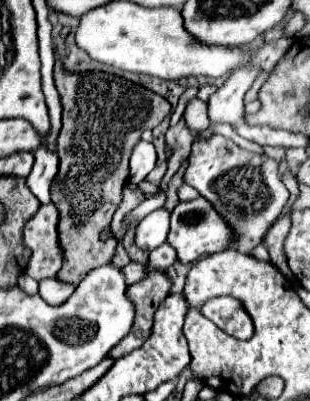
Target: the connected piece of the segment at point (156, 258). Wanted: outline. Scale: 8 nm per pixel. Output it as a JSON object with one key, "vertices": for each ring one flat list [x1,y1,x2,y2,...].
{"vertices":[[165,242,165,244,161,244,159,248,155,248,155,250,151,252,151,260,149,260,149,264,147,264,147,272,153,270,153,268,157,268,157,270,167,270,175,260,177,260,175,248,171,248,171,246]]}

